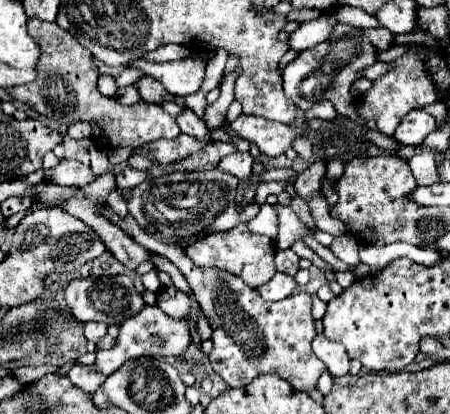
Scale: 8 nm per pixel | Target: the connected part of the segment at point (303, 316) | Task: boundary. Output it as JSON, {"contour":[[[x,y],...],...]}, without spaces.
{"contour":[[[96,202],[96,210],[112,224],[122,228],[140,246],[170,260],[186,276],[212,328],[214,350],[210,352],[210,364],[214,372],[228,382],[228,386],[248,386],[262,374],[276,374],[300,392],[310,392],[318,386],[318,378],[326,370],[326,366],[320,358],[316,358],[310,346],[316,336],[310,294],[296,292],[280,302],[266,302],[254,288],[244,284],[242,278],[218,268],[200,268],[186,256],[184,246],[166,244],[152,238],[130,214],[122,218],[102,202]]]}

